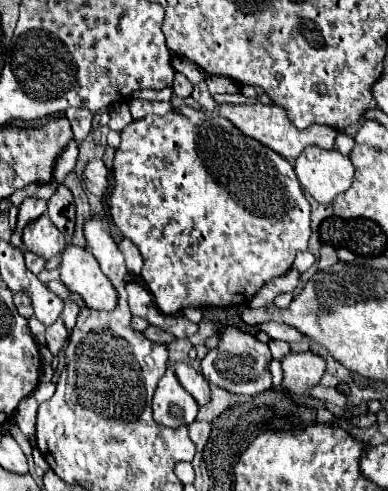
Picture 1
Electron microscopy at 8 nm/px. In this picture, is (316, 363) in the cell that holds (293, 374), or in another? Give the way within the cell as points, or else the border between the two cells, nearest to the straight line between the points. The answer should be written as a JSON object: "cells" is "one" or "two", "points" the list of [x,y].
{"cells":"one","points":[[306,374]]}

